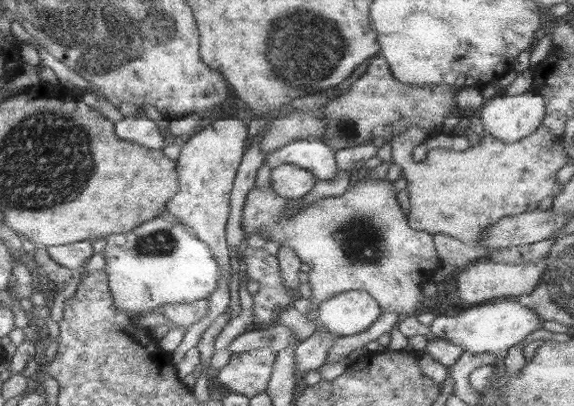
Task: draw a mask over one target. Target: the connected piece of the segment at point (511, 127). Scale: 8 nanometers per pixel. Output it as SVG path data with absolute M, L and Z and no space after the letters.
M531 90L520 95L491 97L482 105L479 118L492 137L516 143L542 125L544 112L544 97Z

